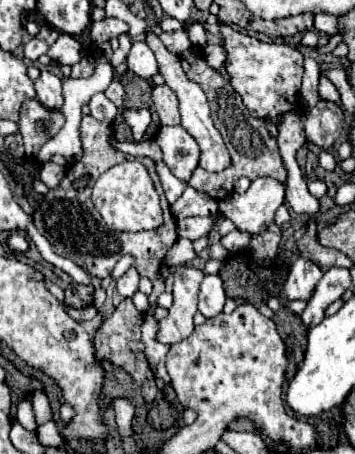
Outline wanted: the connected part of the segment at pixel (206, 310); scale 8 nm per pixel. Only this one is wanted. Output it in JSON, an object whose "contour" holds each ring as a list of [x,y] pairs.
{"contour":[[[206,275],[198,291],[198,311],[204,317],[216,317],[218,313],[222,313],[224,303],[226,303],[226,295],[222,287],[222,279],[218,275]]]}

